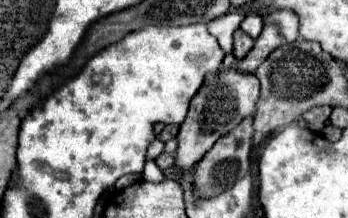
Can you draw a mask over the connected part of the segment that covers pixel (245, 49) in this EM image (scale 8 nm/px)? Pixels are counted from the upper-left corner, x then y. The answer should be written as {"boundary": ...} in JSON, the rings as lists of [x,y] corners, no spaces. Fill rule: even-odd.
{"boundary":[[[240,28],[234,32],[234,56],[240,60],[244,58],[244,54],[250,52],[250,48],[254,46],[254,40],[246,34],[246,32],[240,32]]]}

